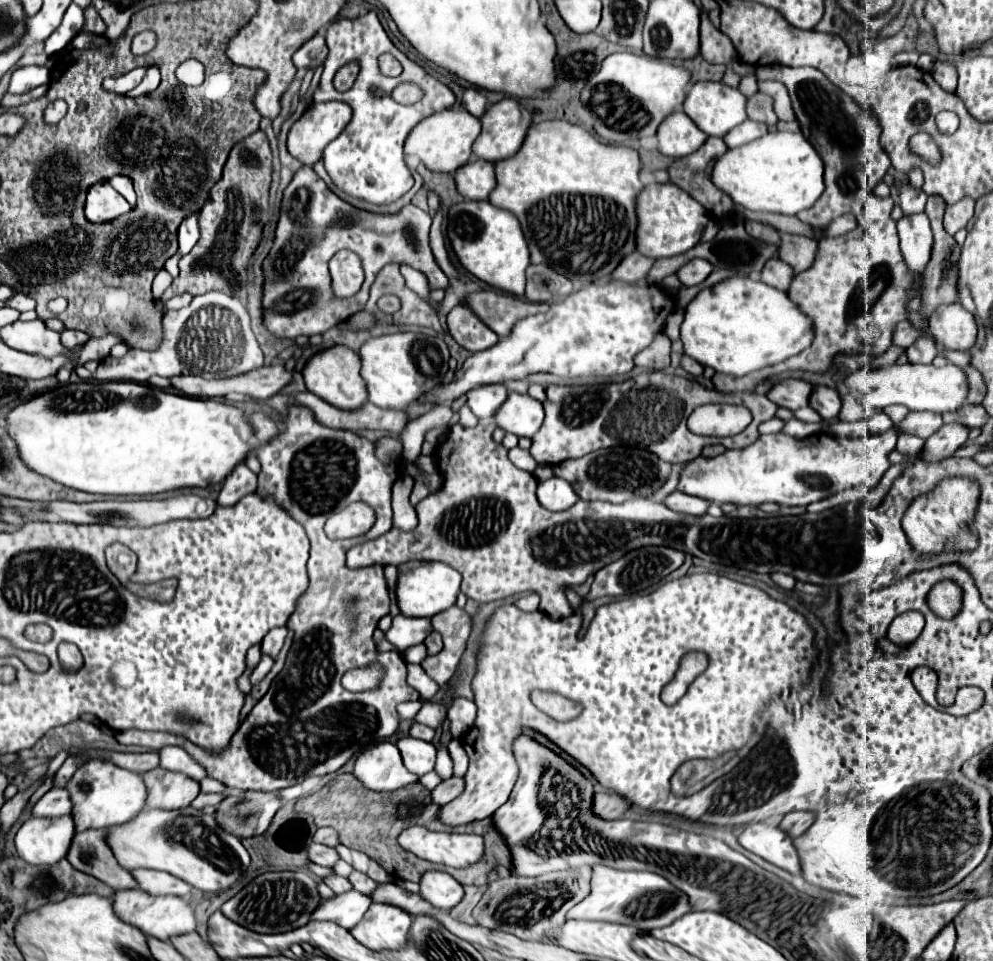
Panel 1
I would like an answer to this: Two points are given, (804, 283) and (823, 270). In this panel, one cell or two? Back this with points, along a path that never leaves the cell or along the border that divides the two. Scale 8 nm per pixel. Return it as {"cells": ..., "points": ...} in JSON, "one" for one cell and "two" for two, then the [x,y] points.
{"cells":"one","points":[[813,279]]}

